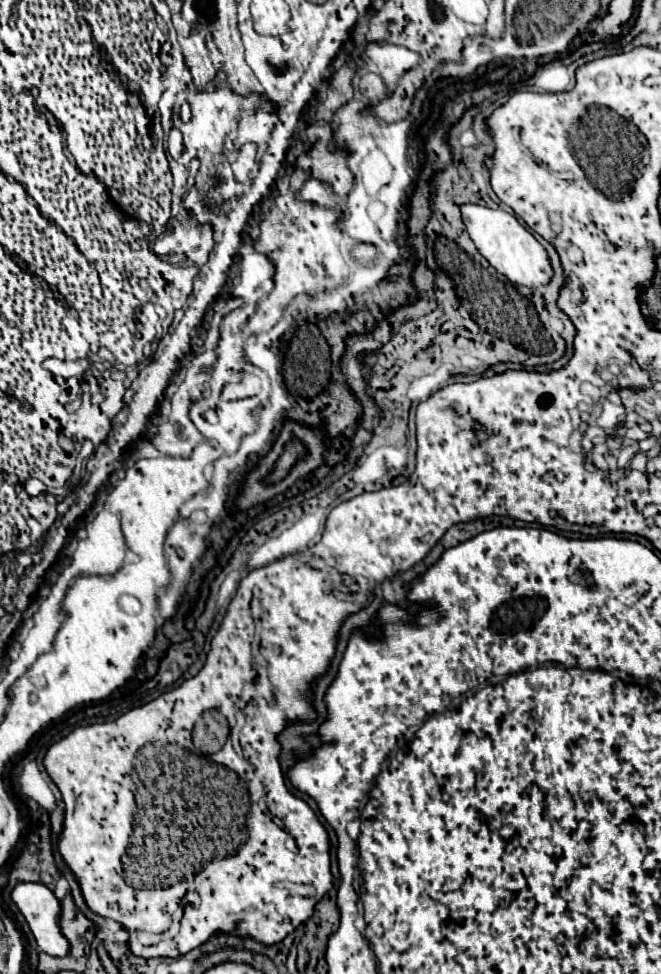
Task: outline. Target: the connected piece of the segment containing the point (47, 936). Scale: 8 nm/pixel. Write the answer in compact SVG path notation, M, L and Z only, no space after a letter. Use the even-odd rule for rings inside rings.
M17 883L11 891L11 899L23 913L39 949L47 955L65 957L69 941L61 935L57 925L61 909L55 893L43 883Z

